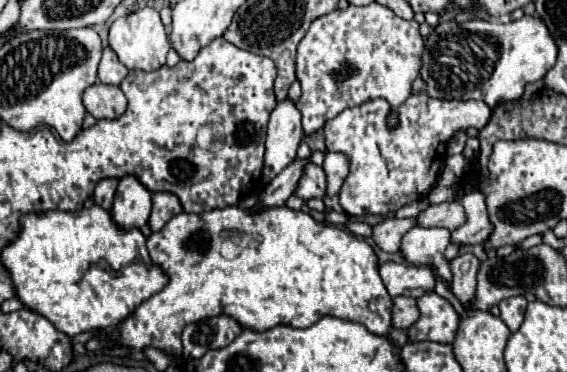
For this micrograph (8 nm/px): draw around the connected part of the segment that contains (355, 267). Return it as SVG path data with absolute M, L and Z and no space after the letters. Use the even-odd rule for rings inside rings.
M225 206L201 214L181 212L173 216L163 230L147 238L147 250L153 264L163 270L169 282L159 294L145 300L111 332L113 346L127 346L133 350L153 346L167 356L181 356L183 328L221 314L231 316L243 328L255 332L265 332L267 328L275 328L279 324L309 328L323 316L361 322L373 334L387 334L391 330L391 296L387 294L377 272L379 262L373 248L355 234L349 234L345 228L317 222L311 214L301 210L291 210L287 206ZM225 240L227 246L233 246L233 258L227 258L223 252Z

